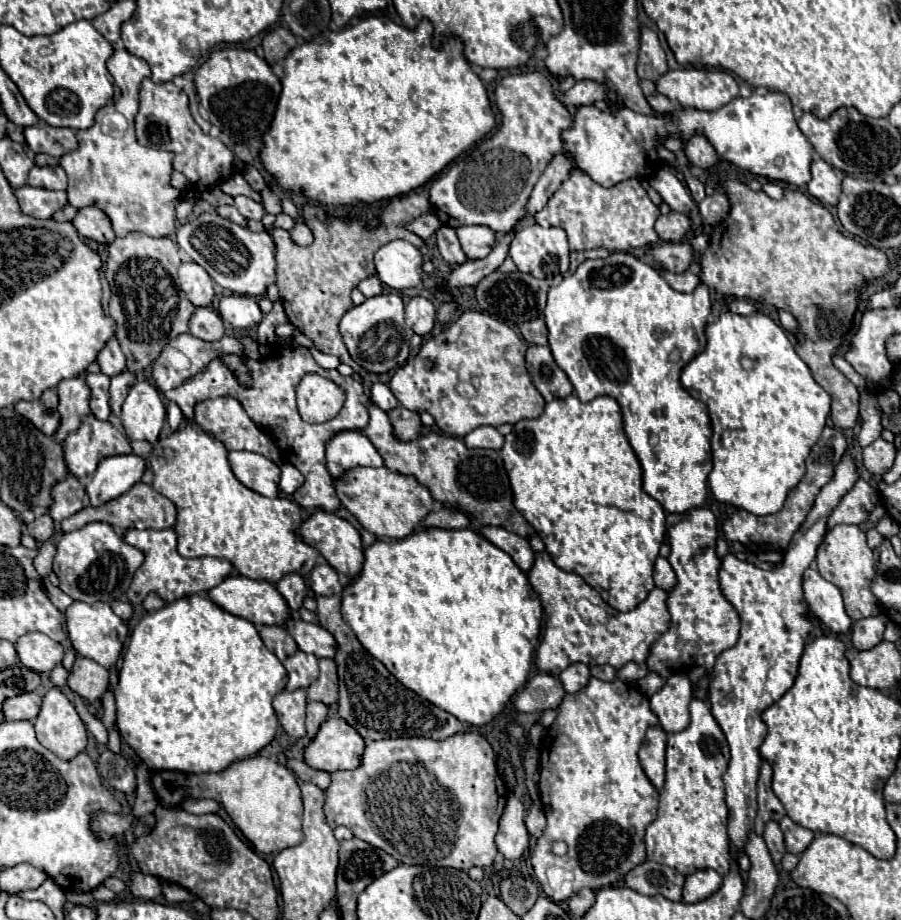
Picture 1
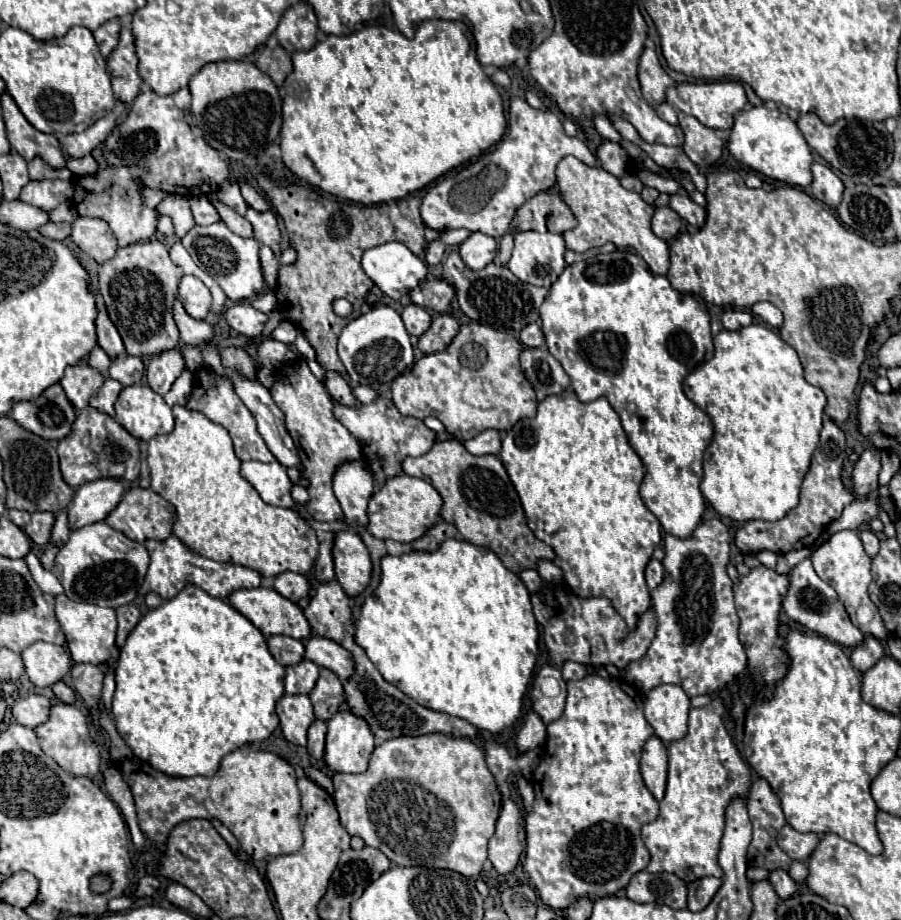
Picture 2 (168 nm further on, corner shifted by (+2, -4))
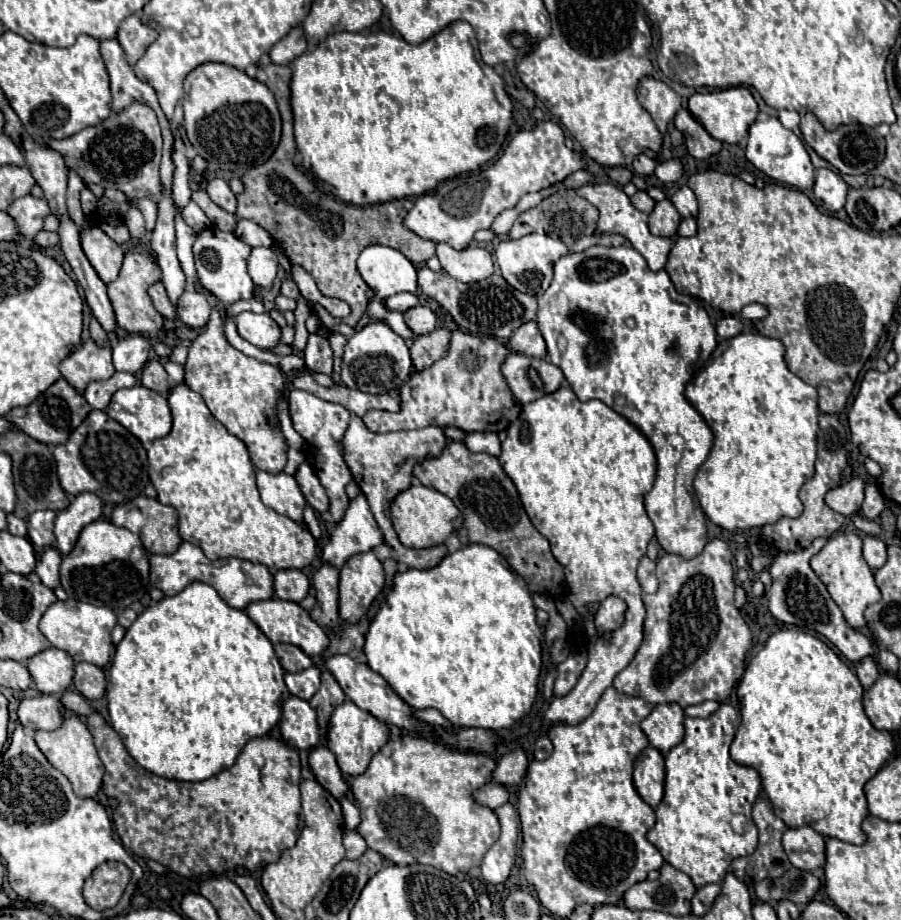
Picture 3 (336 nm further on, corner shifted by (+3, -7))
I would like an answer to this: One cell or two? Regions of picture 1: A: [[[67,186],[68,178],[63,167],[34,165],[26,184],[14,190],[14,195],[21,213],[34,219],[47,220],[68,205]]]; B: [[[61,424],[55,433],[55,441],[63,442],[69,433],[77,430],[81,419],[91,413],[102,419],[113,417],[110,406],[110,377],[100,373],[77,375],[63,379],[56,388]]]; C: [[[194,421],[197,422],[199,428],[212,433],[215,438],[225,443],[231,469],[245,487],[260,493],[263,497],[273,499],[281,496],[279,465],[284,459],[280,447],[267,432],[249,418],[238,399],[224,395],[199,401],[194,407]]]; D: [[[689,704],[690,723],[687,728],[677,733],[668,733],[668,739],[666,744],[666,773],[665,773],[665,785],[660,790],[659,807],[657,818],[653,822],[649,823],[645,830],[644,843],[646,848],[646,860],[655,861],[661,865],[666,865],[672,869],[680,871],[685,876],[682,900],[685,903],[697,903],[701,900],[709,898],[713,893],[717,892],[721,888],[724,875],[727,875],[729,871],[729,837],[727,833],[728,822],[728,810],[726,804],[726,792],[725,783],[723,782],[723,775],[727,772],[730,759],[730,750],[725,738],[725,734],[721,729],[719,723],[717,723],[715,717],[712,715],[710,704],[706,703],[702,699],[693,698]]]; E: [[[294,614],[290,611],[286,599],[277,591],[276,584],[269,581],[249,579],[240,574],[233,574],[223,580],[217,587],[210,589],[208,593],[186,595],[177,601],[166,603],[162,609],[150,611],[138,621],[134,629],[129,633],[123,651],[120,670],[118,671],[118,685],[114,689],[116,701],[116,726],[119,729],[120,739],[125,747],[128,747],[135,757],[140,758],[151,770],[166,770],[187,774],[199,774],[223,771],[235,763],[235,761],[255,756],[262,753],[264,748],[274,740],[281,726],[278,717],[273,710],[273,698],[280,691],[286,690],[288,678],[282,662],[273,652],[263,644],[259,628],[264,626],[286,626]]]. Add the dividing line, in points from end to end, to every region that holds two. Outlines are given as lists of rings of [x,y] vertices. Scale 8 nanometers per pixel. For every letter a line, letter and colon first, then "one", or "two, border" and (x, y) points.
A: two, border (25, 184), (50, 190), (65, 190)
B: two, border (84, 374), (83, 377), (90, 390), (90, 412)
C: two, border (228, 450), (258, 452), (270, 458), (278, 465)
D: two, border (685, 876), (703, 868), (713, 868), (723, 876)
E: two, border (207, 593), (217, 604), (233, 614), (246, 618), (258, 629)

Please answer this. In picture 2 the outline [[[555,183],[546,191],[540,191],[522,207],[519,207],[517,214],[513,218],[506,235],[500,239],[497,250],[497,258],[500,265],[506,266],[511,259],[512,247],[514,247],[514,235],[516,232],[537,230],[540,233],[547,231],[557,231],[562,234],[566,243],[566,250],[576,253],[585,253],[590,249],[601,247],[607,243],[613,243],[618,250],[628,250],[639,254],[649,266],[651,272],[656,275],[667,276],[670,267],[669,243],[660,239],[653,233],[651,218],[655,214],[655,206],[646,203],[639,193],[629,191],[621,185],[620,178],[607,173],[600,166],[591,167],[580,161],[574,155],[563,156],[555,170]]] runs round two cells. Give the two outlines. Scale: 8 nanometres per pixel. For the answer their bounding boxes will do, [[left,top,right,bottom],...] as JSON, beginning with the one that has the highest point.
[[548,155,670,276],[497,190,576,266]]

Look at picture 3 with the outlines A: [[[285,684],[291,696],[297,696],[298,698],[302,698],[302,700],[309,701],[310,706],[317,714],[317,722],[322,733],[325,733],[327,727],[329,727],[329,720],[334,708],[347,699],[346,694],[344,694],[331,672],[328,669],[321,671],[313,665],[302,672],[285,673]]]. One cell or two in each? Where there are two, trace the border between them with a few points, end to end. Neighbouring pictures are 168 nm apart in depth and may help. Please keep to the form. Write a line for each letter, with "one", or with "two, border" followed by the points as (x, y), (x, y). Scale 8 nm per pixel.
A: two, border (321, 671), (319, 675), (319, 688), (309, 701)

